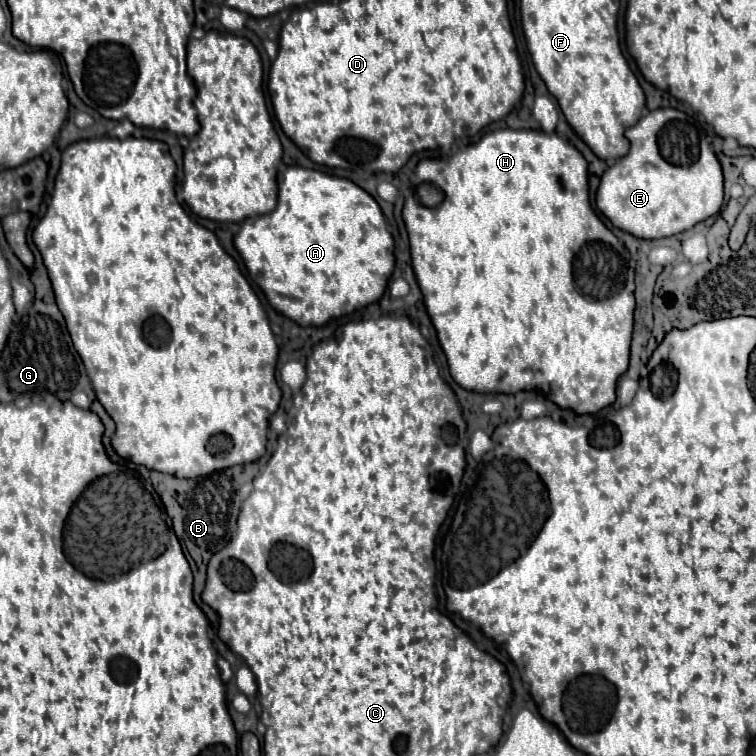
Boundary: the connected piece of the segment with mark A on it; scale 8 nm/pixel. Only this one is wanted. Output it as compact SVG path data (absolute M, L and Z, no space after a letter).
M300 166L288 168L278 182L276 210L242 222L234 248L242 256L254 284L262 288L270 306L300 326L326 326L356 308L376 302L394 270L394 240L376 200L354 182Z

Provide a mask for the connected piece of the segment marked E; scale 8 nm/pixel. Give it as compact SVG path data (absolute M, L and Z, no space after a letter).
M658 108L648 112L644 118L640 118L638 124L634 124L626 132L630 152L602 174L596 192L596 208L616 228L642 240L674 236L714 216L722 206L724 190L720 162L710 148L712 136L712 128L700 116L688 116L676 108Z

